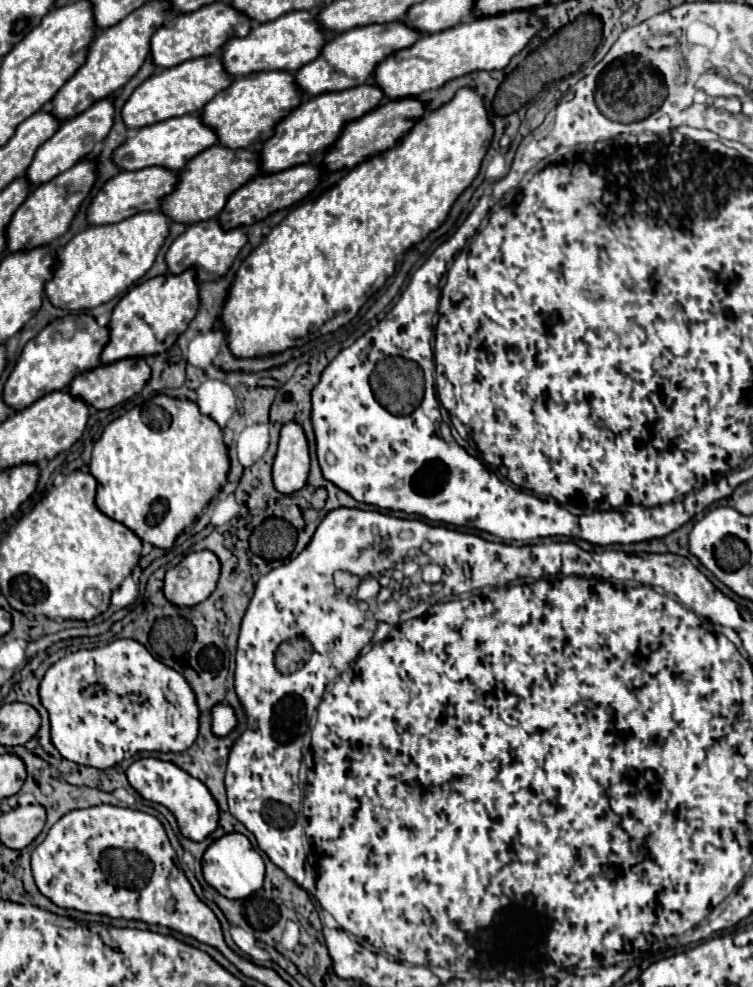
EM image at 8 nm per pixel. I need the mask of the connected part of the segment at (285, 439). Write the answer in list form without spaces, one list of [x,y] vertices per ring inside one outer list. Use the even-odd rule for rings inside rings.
[[[288,423],[280,431],[280,443],[278,443],[278,453],[274,457],[274,467],[272,467],[272,477],[274,477],[274,487],[280,493],[294,493],[300,491],[306,485],[308,477],[308,441],[304,435],[302,425],[298,423]]]

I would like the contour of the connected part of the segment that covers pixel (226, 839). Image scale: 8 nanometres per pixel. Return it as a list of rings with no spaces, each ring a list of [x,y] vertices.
[[[230,833],[214,841],[212,847],[204,853],[202,869],[204,869],[204,879],[228,899],[246,899],[254,891],[258,891],[264,883],[264,861],[254,851],[250,841],[240,833]]]

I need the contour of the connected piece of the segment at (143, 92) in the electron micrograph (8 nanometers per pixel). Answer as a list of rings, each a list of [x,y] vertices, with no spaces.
[[[218,55],[190,59],[176,67],[156,71],[140,87],[136,87],[130,99],[124,103],[120,111],[122,121],[126,129],[140,129],[156,121],[166,121],[166,119],[188,115],[188,113],[198,113],[214,95],[224,91],[230,85],[230,81],[232,77],[224,71]]]

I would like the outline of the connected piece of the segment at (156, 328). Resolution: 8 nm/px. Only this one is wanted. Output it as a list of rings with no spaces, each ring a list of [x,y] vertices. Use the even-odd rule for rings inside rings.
[[[188,269],[180,275],[160,275],[136,285],[118,301],[112,311],[108,323],[110,341],[102,349],[100,361],[108,365],[128,357],[152,357],[170,351],[178,335],[184,333],[188,323],[194,319],[196,311],[198,283],[194,277],[194,269]]]

